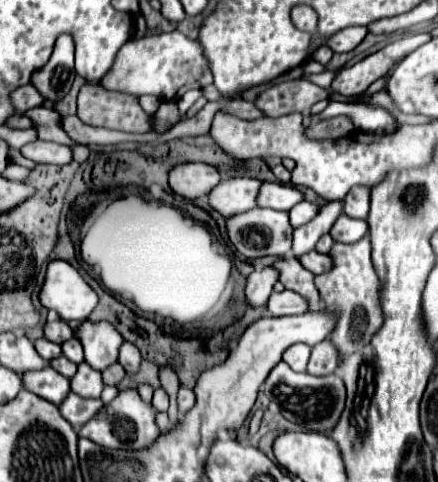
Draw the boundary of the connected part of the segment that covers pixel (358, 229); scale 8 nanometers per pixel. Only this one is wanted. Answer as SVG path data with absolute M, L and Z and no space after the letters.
M341 215L335 225L331 227L329 235L339 241L339 243L355 243L359 241L365 233L369 231L369 225L367 221L361 221L361 219L351 219L347 215Z

